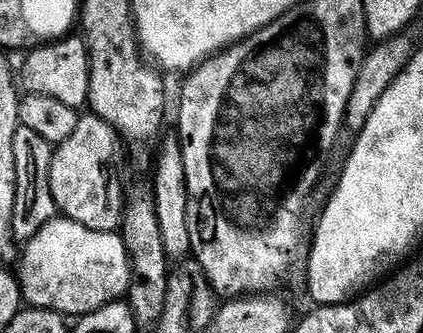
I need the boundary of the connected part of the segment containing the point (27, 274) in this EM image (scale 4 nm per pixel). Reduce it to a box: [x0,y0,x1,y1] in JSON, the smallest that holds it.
[17,217,132,309]

